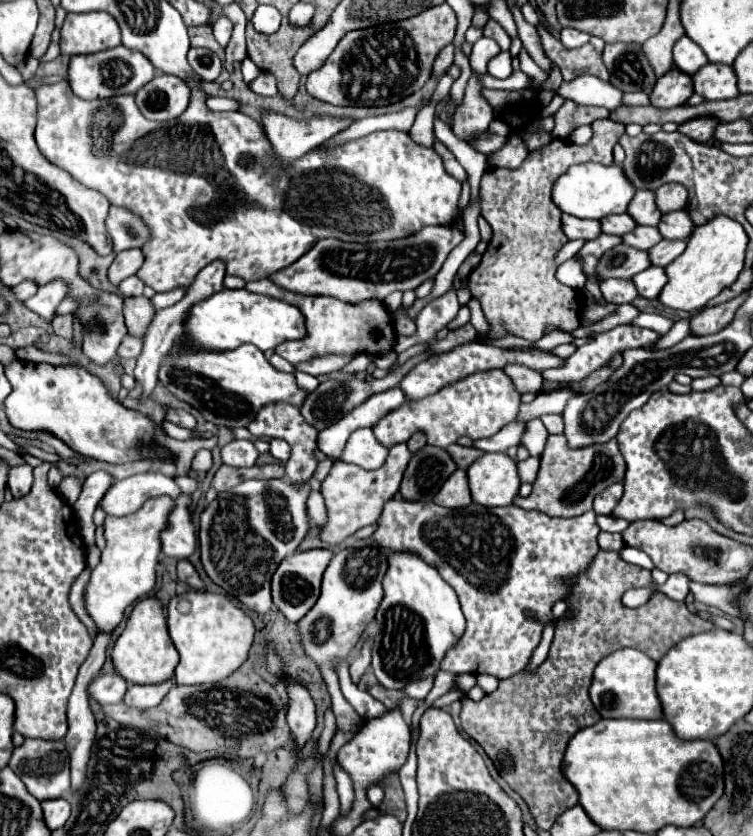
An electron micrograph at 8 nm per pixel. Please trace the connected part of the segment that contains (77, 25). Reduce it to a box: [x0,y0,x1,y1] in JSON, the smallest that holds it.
[61,11,121,55]

